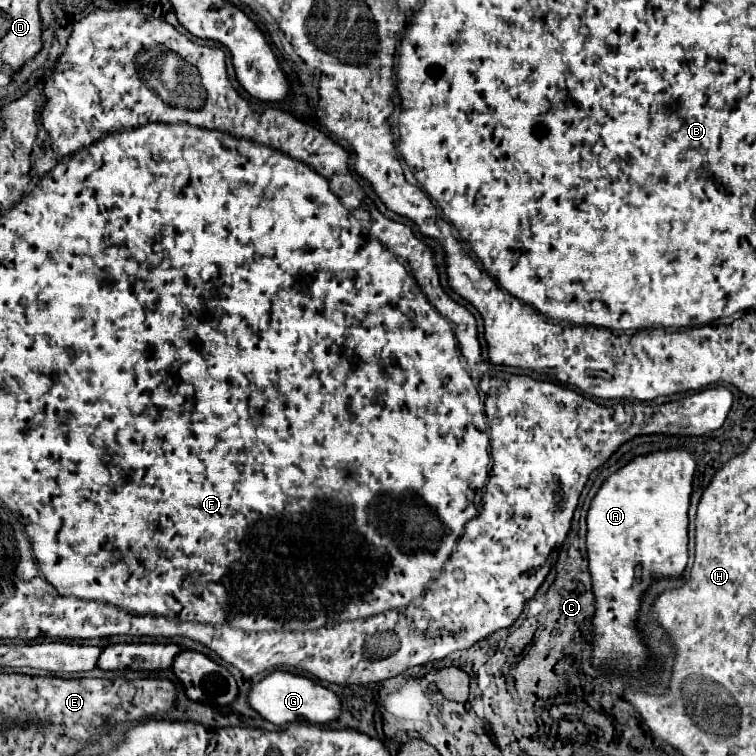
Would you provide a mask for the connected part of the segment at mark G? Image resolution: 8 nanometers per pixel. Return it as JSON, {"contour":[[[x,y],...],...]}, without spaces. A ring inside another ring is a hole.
{"contour":[[[274,671],[266,675],[260,683],[256,683],[248,695],[248,703],[254,711],[258,711],[266,721],[282,727],[288,723],[312,723],[312,725],[324,725],[340,717],[342,703],[336,693],[330,689],[286,671]]]}

